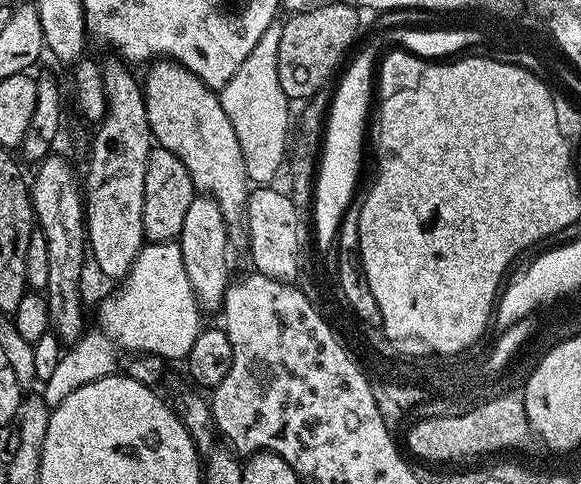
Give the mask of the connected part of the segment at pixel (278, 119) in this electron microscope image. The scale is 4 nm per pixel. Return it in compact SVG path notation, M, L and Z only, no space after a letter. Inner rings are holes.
M273 23L266 27L262 39L254 43L254 51L246 55L246 63L234 71L230 83L226 83L218 93L241 144L248 180L252 183L275 182L272 180L280 168L285 168L290 152L290 99L282 91L282 83L278 83L278 39L282 39L282 24Z

